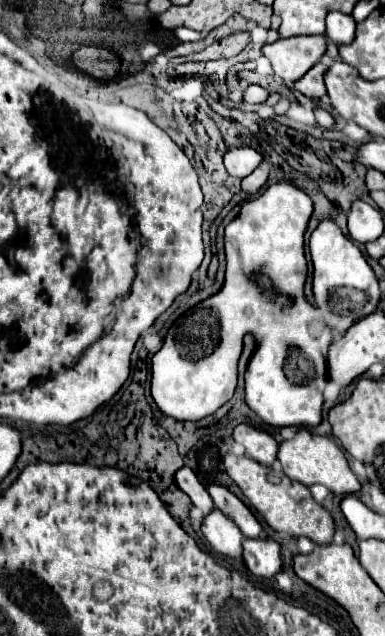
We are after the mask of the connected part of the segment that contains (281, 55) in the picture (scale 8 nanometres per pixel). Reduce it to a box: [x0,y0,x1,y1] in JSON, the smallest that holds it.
[262,36,326,84]

